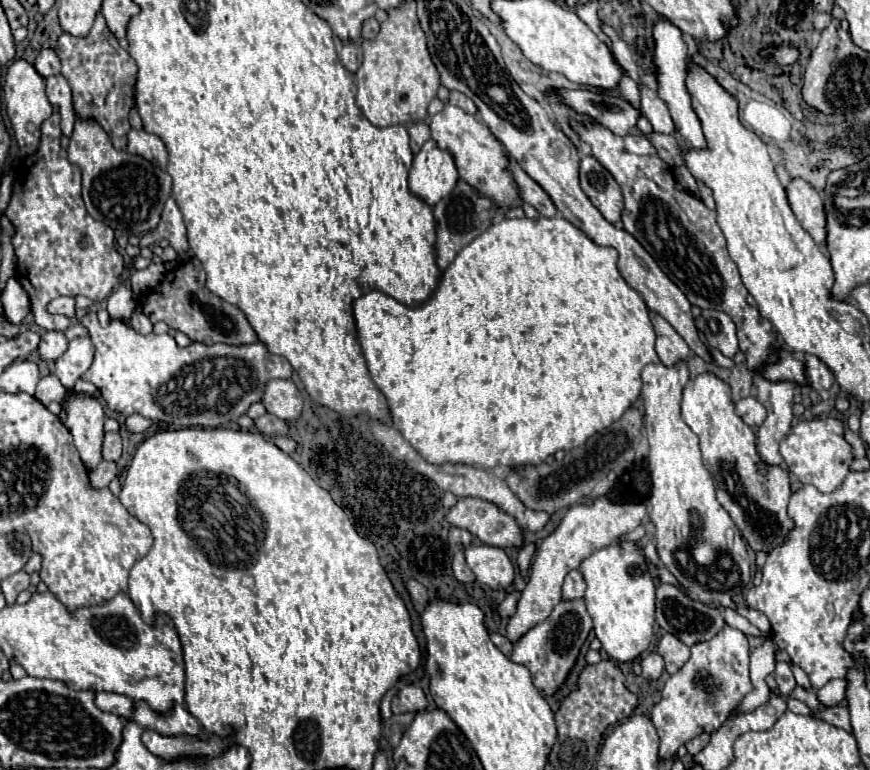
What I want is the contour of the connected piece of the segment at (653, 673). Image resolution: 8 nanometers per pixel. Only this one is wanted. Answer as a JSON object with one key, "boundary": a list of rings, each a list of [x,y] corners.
{"boundary":[[[649,653],[641,659],[641,667],[643,667],[643,677],[645,679],[659,679],[661,673],[665,671],[665,663],[661,659],[659,653]]]}

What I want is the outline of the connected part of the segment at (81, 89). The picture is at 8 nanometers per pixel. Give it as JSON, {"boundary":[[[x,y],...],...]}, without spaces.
{"boundary":[[[97,15],[91,33],[83,39],[63,33],[57,41],[55,53],[61,59],[61,75],[71,85],[75,113],[81,119],[95,119],[111,137],[113,147],[117,151],[125,149],[127,133],[131,129],[129,111],[135,105],[137,65],[131,55],[119,47],[117,39],[107,29],[103,15]]]}

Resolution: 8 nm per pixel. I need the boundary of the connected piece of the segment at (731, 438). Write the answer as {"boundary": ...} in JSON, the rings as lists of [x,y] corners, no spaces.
{"boundary":[[[713,373],[697,375],[683,389],[681,413],[691,431],[699,437],[703,465],[713,477],[719,503],[727,509],[751,549],[769,553],[777,543],[783,543],[787,531],[793,527],[793,521],[787,515],[787,501],[791,497],[789,473],[781,467],[773,467],[773,471],[769,471],[769,479],[765,479],[765,475],[757,475],[755,435],[735,413],[731,387]]]}

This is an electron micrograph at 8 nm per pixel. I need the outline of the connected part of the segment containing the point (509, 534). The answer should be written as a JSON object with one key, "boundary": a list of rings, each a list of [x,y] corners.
{"boundary":[[[463,497],[447,511],[445,519],[455,527],[467,529],[485,545],[505,549],[521,545],[523,539],[515,519],[485,499]]]}

